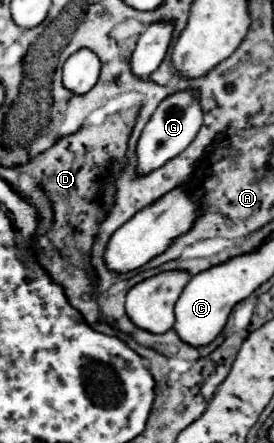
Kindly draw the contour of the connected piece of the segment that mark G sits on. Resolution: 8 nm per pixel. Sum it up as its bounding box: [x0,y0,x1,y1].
[134,90,202,176]

